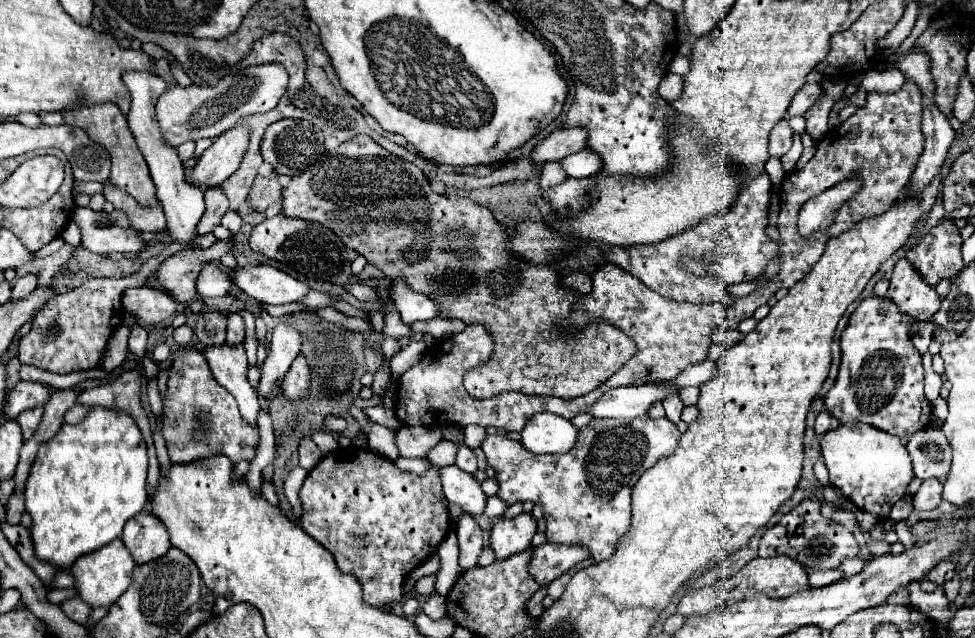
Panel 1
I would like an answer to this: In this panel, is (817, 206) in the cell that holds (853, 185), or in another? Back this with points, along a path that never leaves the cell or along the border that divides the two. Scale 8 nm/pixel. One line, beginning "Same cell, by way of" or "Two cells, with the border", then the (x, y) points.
Same cell, by way of (834, 197)

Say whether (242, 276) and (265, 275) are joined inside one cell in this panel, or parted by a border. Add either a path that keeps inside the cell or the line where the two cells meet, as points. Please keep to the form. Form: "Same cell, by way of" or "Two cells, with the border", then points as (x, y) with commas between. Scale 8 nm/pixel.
Same cell, by way of (263, 273)

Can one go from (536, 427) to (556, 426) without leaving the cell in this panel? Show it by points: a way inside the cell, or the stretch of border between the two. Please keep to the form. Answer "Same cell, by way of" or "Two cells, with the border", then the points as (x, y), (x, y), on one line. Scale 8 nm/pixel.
Same cell, by way of (545, 429)

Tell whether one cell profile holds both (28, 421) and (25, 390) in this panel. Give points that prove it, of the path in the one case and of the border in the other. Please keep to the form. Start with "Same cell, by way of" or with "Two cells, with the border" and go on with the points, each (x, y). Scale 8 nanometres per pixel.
Two cells, with the border (15, 419), (20, 413), (22, 413), (22, 411), (27, 411), (28, 409), (33, 409), (34, 407), (44, 406)

